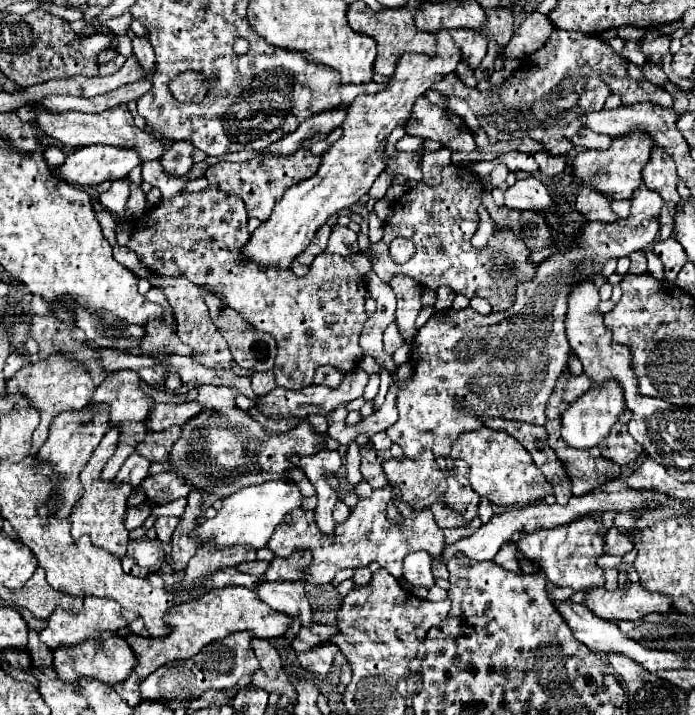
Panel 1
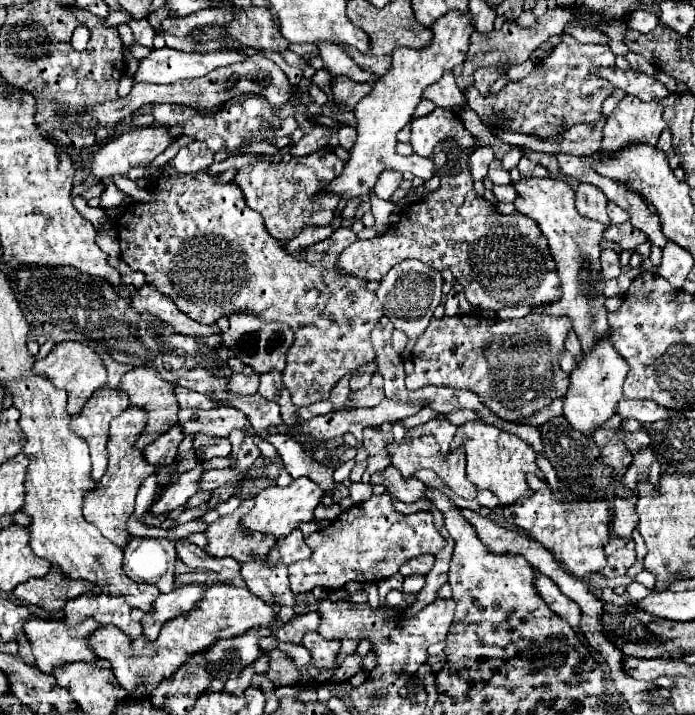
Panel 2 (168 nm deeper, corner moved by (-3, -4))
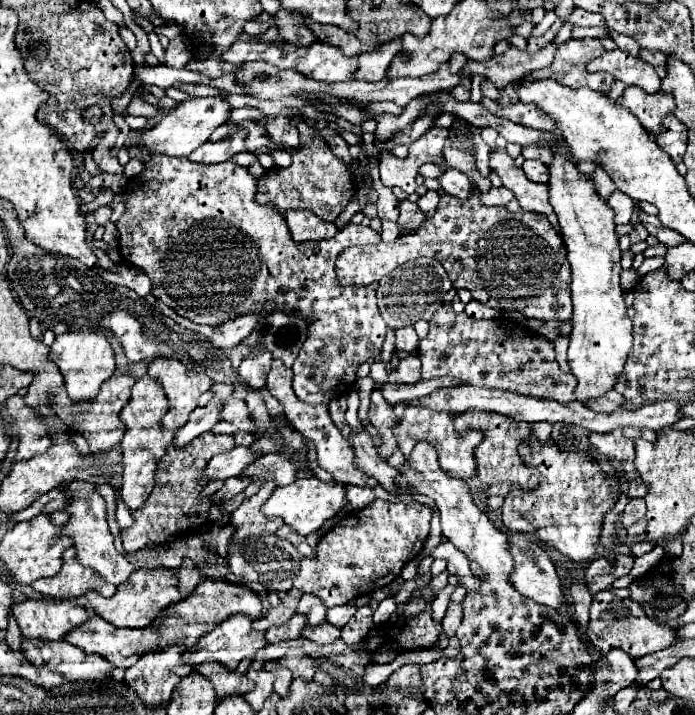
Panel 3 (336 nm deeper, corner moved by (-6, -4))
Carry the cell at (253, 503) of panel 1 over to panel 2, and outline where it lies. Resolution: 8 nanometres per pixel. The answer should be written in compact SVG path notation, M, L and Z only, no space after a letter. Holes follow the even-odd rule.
M294 479L292 485L288 487L278 487L278 485L270 485L264 491L260 491L258 495L254 495L254 507L250 513L246 513L240 521L240 529L248 535L252 533L264 533L264 535L272 535L276 539L286 537L292 529L298 527L298 523L302 521L312 521L314 519L314 509L322 499L322 489L310 481L310 479Z

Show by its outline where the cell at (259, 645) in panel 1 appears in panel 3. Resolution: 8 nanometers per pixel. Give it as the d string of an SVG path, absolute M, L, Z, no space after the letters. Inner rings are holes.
M283 659L283 665L293 673L293 677L313 679L317 665L311 665L311 659Z

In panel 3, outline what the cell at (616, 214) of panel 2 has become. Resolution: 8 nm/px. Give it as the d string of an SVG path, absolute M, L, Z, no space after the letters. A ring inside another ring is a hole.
M613 191L611 197L607 199L607 203L615 211L615 223L617 225L631 221L631 213L633 213L633 207L635 207L635 203L631 201L631 197L627 197L625 193Z

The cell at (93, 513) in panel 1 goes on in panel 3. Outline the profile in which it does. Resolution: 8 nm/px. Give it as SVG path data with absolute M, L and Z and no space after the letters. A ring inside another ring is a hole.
M143 375L135 385L129 403L121 411L121 419L127 425L125 437L121 441L123 447L123 487L121 487L121 499L127 503L127 507L139 509L139 505L145 503L153 489L153 479L155 479L155 469L157 461L163 457L167 445L173 441L175 433L167 433L161 429L161 419L167 413L167 397L163 393L163 385L151 379L149 375Z

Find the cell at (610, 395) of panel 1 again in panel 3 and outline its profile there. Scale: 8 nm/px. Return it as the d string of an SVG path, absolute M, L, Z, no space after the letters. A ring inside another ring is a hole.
M555 153L549 169L549 197L551 205L557 213L561 237L567 247L567 261L571 265L571 293L573 293L573 317L571 317L571 343L569 343L569 367L571 373L577 377L577 389L575 397L577 401L585 403L593 397L599 397L613 389L617 377L621 375L627 355L633 345L631 337L631 319L627 317L627 307L623 301L623 289L621 289L621 249L619 249L619 237L615 233L615 221L611 207L599 199L595 193L595 185L591 185L591 177L585 173L579 173L575 161L571 157Z

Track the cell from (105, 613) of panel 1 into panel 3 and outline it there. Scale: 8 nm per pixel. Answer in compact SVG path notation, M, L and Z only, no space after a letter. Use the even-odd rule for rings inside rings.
M139 567L133 572L127 583L117 587L117 593L111 599L101 597L97 591L89 591L85 597L87 597L89 605L95 609L95 613L99 613L105 621L113 623L115 627L141 629L141 627L147 627L171 603L177 603L181 599L181 593L177 589L175 569L167 569L167 567L143 569L143 567Z

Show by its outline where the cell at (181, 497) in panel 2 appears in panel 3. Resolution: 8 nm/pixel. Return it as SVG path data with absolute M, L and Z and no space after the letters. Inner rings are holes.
M235 447L227 453L221 453L211 459L211 465L207 467L207 481L209 479L229 479L239 475L247 465L251 465L255 459L263 455L261 451L251 451L249 447Z

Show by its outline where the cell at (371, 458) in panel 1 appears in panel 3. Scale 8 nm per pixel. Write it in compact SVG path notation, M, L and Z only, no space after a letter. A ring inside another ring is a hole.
M377 385L371 393L371 407L369 407L369 421L373 427L379 429L381 433L381 449L379 455L381 459L387 459L395 449L397 449L397 441L393 437L393 427L399 423L397 415L393 413L393 403L389 403L383 395L381 395L381 385Z

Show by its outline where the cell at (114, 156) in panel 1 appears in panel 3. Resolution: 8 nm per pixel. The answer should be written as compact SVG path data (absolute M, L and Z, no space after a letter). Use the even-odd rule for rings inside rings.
M191 97L181 101L175 109L171 109L163 121L159 121L153 129L145 131L141 135L141 153L163 153L163 155L175 155L175 157L189 157L199 145L209 141L211 133L229 121L231 105L223 97Z

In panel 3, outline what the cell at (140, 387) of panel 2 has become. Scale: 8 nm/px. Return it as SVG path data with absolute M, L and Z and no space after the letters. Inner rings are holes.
M175 357L155 359L147 373L163 383L165 395L171 409L163 417L163 429L177 431L185 425L191 411L199 407L199 397L213 385L213 381L195 369L193 375L187 373L187 367Z

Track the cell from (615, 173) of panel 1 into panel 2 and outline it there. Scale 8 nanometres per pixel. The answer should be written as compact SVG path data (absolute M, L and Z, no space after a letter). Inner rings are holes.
M626 95L606 121L600 153L612 153L612 149L620 149L620 145L628 145L628 141L656 145L666 127L662 111L664 107L654 101L644 103L632 95Z

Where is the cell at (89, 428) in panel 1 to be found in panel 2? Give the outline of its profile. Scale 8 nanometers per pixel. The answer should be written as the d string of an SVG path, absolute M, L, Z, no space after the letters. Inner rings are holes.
M102 387L98 389L92 399L86 401L84 409L78 415L78 427L76 433L88 443L94 455L94 465L90 471L90 477L94 481L100 481L106 465L108 465L108 453L106 453L106 443L108 443L108 425L114 417L118 417L124 409L128 407L128 397L122 395L116 389Z

